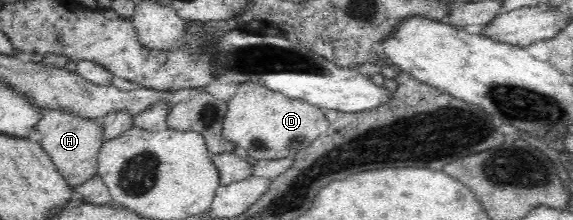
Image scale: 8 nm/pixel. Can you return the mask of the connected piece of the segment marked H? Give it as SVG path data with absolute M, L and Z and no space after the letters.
M64 108L49 110L38 123L39 144L50 154L58 171L71 186L86 183L98 173L97 151L104 141L102 118L86 118Z

